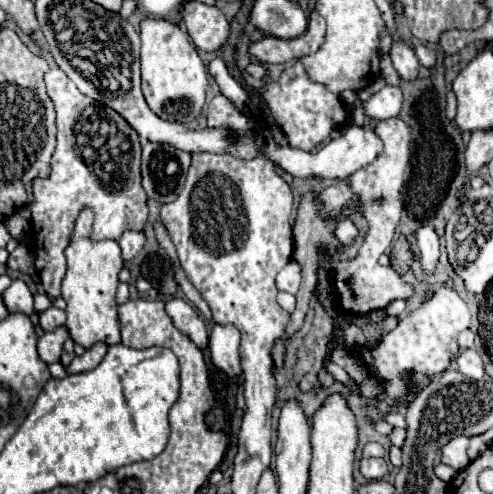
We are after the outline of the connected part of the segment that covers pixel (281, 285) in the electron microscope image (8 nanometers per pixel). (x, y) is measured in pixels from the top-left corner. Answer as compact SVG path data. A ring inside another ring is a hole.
M291 260L279 274L277 274L277 288L297 294L301 286L301 264L297 260Z

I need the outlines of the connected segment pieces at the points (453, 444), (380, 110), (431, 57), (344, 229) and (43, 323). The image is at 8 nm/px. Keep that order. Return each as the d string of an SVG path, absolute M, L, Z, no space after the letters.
M457 436L453 438L443 450L441 450L441 462L455 468L455 470L461 470L465 468L465 452L467 452L467 446L469 446L469 438L467 436Z
M385 86L385 88L379 90L377 94L373 94L363 108L365 108L365 114L367 114L369 118L387 120L387 118L397 116L397 114L401 112L401 106L403 106L401 88Z
M419 44L419 46L415 46L415 54L417 54L421 66L425 66L425 68L431 68L431 66L435 64L435 60L437 60L435 50L433 50L431 46L427 46L427 44Z
M345 216L345 218L337 220L337 224L333 228L333 234L335 234L335 240L341 244L341 248L345 248L345 246L351 246L355 242L359 230L357 230L355 222L349 216Z
M51 306L49 310L45 310L41 316L39 316L39 326L47 332L47 330L55 330L57 326L63 326L65 324L65 312Z

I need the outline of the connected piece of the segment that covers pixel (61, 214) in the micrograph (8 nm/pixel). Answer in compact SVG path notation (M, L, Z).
M49 70L45 74L47 94L51 96L57 112L57 146L51 158L51 174L49 178L37 178L33 180L33 202L29 204L31 210L31 222L33 222L33 256L35 266L41 276L43 288L49 294L49 298L61 296L61 280L65 276L65 254L63 250L69 244L71 232L75 228L75 218L81 208L91 206L95 212L93 222L93 240L119 240L121 232L125 228L137 228L143 230L147 224L147 194L141 188L141 174L139 174L139 160L141 160L141 144L137 132L111 108L105 104L81 94L77 86L69 80L69 76L61 70Z

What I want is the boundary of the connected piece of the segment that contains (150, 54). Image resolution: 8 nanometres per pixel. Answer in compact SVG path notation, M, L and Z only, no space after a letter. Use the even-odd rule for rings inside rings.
M143 18L141 22L141 84L147 106L165 120L165 104L169 100L189 100L193 104L193 120L201 114L207 92L208 70L197 54L191 38L171 20Z

